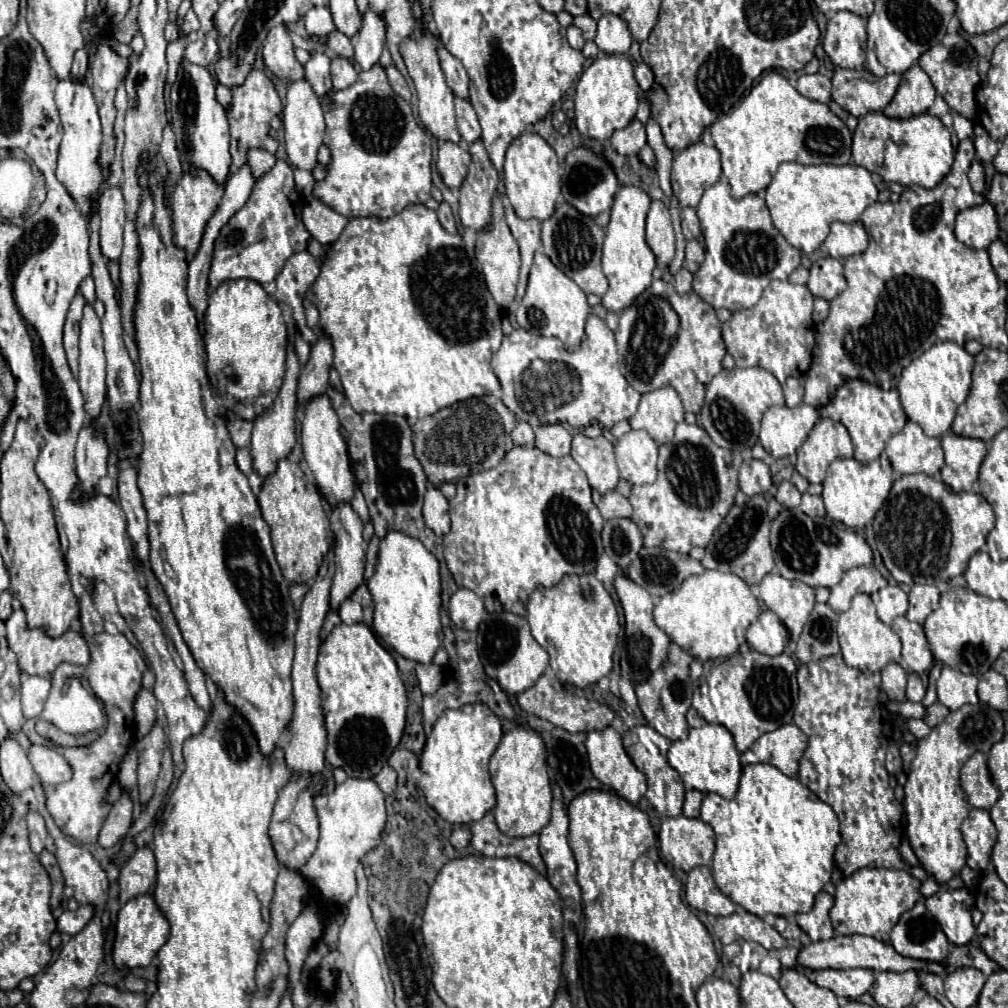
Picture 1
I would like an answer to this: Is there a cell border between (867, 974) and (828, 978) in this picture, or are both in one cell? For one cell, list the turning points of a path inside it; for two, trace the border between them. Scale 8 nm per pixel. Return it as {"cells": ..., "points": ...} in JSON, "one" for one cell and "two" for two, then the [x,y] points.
{"cells":"one","points":[[853,991],[834,975]]}

